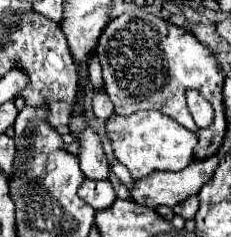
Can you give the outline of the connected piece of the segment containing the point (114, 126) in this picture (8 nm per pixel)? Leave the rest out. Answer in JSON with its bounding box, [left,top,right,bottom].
[105,110,199,180]

